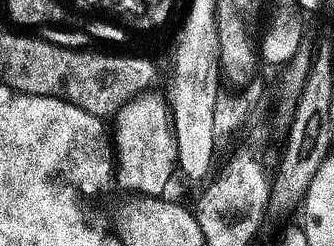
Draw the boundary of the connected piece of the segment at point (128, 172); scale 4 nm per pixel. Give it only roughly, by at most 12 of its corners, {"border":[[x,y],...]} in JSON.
{"border":[[134,99],[112,123],[116,183],[161,199],[176,178],[171,104]]}

